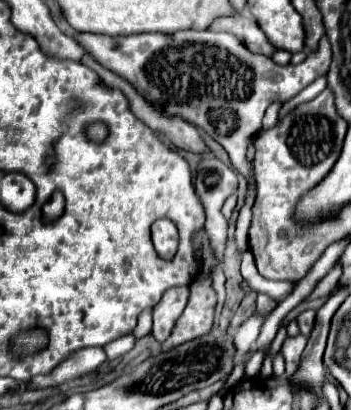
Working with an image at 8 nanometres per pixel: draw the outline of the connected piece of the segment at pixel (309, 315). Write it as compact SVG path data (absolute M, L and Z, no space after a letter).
M309 309L309 311L303 311L303 315L297 315L297 323L299 323L299 330L303 335L309 335L311 329L313 329L313 317L315 317L315 311Z

